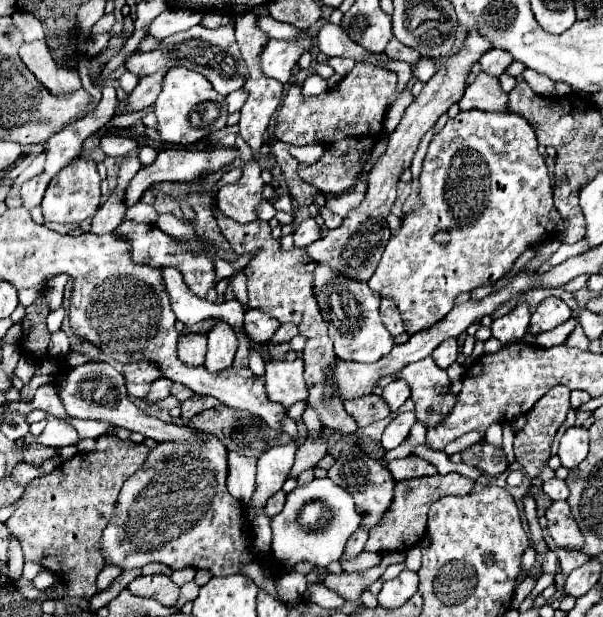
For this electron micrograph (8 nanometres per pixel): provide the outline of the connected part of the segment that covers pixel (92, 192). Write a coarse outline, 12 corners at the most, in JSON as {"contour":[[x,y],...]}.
{"contour":[[75,158],[41,202],[47,222],[79,224],[101,206],[97,164]]}

